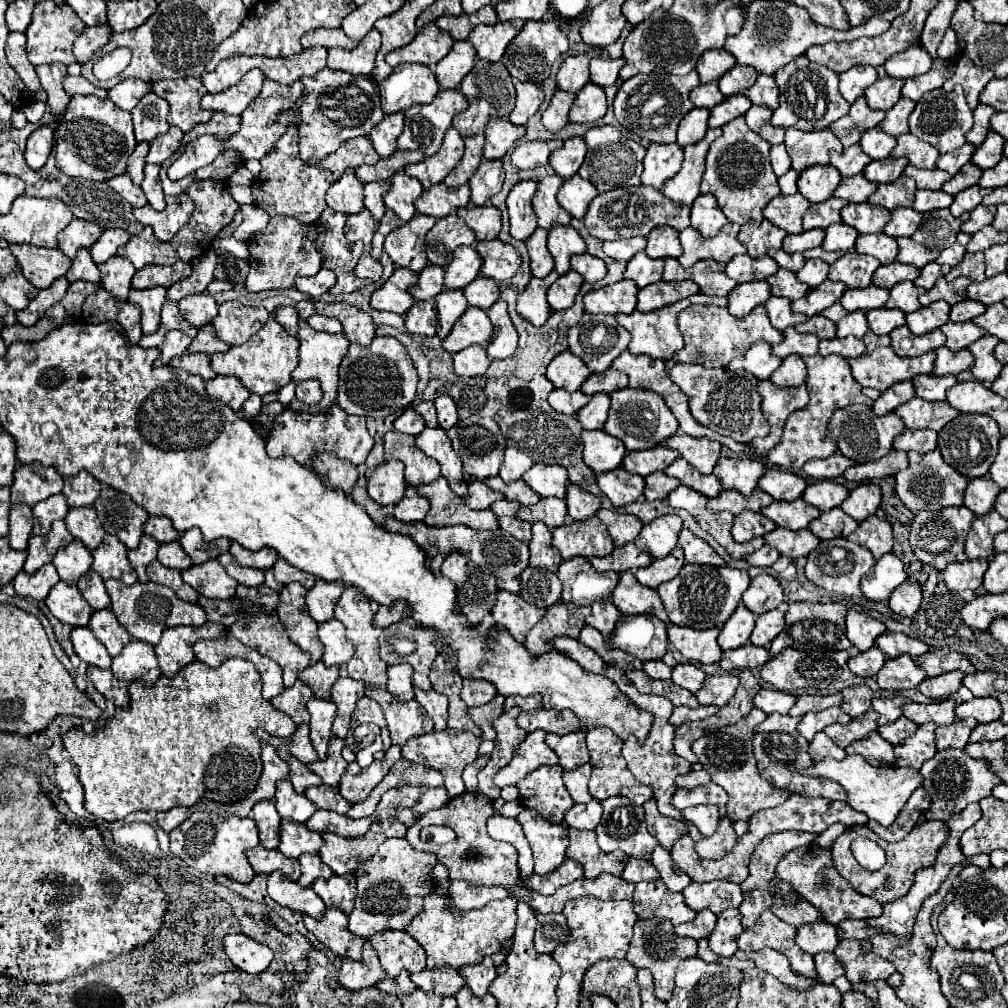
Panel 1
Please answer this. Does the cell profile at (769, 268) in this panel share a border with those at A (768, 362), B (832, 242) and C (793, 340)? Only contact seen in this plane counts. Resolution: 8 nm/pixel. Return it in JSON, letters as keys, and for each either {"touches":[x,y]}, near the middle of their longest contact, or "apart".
{"A":"apart","B":"apart","C":"apart"}

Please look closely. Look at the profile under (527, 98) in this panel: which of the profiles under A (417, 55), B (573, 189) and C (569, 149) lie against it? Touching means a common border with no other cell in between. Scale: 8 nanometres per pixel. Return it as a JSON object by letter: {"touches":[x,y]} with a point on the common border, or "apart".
{"A":"apart","B":"apart","C":"apart"}

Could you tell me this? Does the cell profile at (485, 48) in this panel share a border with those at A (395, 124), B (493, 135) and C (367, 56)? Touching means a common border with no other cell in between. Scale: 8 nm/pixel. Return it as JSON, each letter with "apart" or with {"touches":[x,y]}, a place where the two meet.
{"A":"apart","B":"apart","C":"apart"}

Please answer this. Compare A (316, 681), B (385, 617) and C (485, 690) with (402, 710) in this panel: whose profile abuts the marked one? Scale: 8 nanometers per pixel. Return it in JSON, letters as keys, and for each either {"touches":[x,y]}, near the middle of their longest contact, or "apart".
{"A":"apart","B":"apart","C":"apart"}

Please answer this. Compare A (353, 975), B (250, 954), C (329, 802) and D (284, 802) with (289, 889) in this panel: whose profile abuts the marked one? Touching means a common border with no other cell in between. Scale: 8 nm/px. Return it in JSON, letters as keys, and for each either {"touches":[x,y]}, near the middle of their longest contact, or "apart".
{"A":"apart","B":"apart","C":"apart","D":"apart"}

